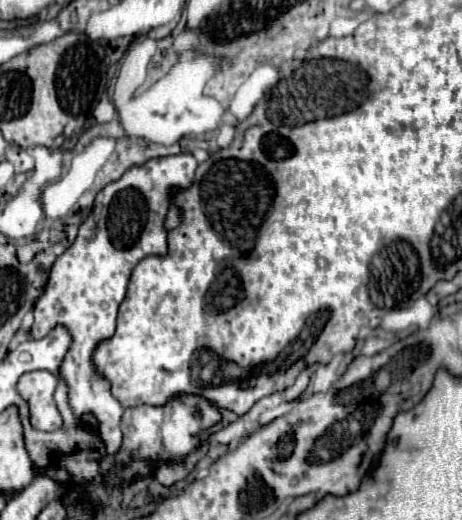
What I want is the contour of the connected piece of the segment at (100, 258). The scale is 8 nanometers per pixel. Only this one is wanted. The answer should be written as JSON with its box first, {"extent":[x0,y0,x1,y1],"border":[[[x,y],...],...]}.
{"extent":[31,153,197,455],"border":[[[191,153],[159,157],[159,159],[147,161],[145,165],[131,167],[121,179],[117,179],[117,181],[109,183],[105,189],[101,189],[95,197],[91,215],[79,227],[79,233],[77,233],[73,245],[63,255],[57,257],[57,261],[49,273],[47,287],[45,287],[43,295],[39,297],[39,301],[35,303],[35,323],[31,327],[33,337],[45,337],[45,333],[49,333],[57,325],[63,325],[71,333],[73,341],[71,341],[71,347],[61,363],[59,377],[63,377],[69,387],[69,405],[71,405],[73,413],[77,417],[81,417],[83,413],[91,411],[99,419],[99,435],[101,435],[101,439],[105,443],[105,451],[109,455],[117,453],[117,449],[121,447],[119,421],[121,421],[125,407],[111,395],[109,381],[95,371],[91,355],[93,355],[93,349],[97,347],[97,343],[101,343],[103,339],[109,339],[115,333],[115,317],[117,317],[117,309],[119,309],[117,303],[121,303],[127,293],[127,283],[129,283],[133,267],[143,257],[167,253],[167,229],[163,227],[163,221],[165,221],[167,209],[171,205],[173,191],[191,187],[195,169],[197,169],[197,161]]]}

